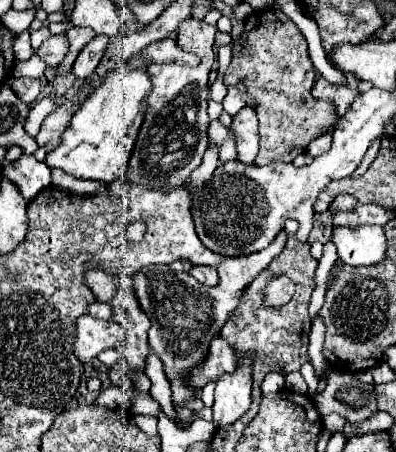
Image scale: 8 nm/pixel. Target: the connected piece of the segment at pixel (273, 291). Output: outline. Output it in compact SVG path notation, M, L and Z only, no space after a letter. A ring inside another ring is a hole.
M274 277L264 289L264 305L266 307L282 307L294 295L294 283L288 277Z

